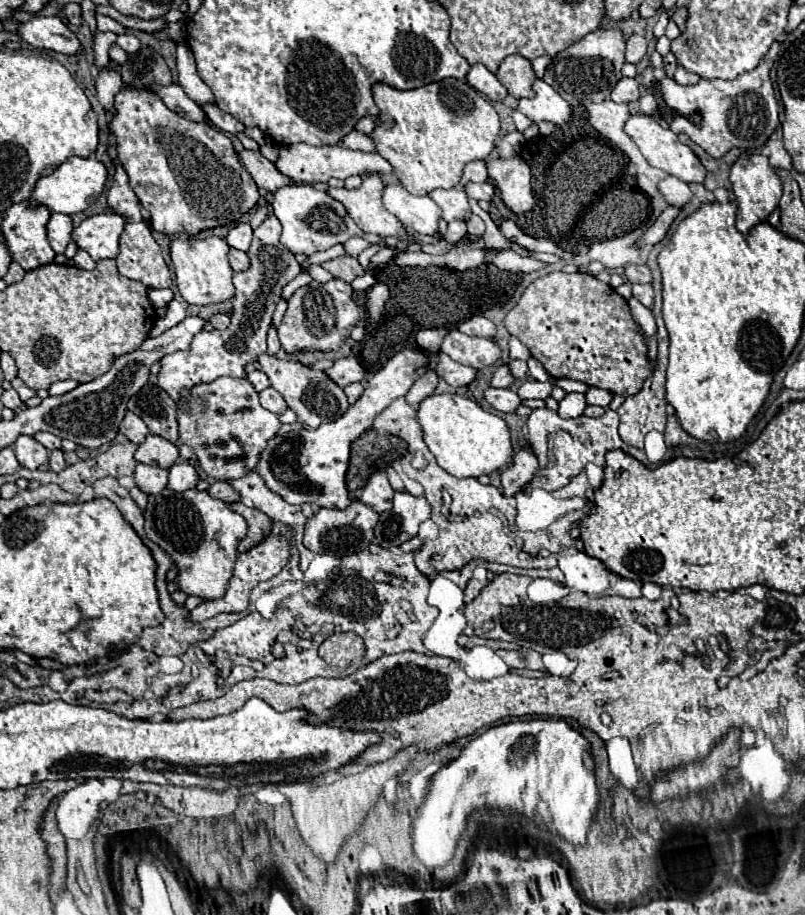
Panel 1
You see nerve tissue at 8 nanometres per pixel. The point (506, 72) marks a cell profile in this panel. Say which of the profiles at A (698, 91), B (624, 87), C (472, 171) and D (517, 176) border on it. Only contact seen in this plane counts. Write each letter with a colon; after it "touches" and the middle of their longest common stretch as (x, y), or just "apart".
A: apart
B: apart
C: apart
D: apart

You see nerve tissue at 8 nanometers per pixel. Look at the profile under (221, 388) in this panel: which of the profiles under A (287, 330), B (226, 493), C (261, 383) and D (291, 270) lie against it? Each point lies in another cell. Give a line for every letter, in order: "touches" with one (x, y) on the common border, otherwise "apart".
A: apart
B: touches (219, 479)
C: touches (252, 384)
D: touches (208, 381)

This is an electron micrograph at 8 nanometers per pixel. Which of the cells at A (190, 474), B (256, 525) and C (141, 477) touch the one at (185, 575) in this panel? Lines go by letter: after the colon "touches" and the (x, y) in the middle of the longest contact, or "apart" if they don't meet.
A: touches (179, 491)
B: touches (244, 522)
C: touches (159, 492)

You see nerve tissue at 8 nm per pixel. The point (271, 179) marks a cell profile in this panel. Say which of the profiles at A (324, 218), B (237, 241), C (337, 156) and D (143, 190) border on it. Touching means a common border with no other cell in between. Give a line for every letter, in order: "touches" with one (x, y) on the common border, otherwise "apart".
A: touches (281, 186)
B: apart
C: touches (282, 173)
D: touches (247, 171)

